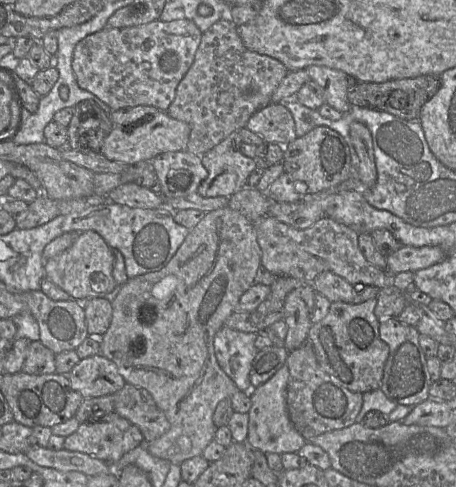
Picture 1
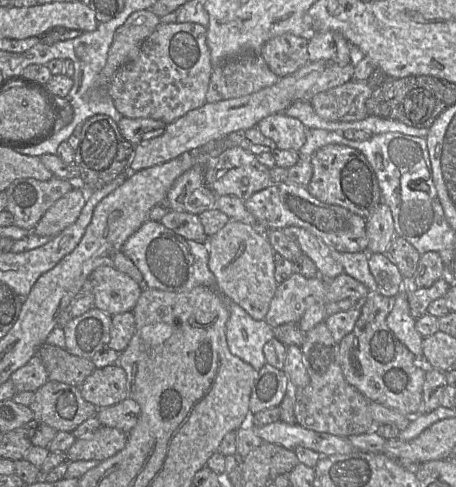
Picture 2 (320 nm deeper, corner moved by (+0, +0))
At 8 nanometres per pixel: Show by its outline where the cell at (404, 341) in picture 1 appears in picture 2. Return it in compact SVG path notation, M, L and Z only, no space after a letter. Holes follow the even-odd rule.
M403 289L392 300L392 308L387 315L386 324L416 358L422 359L424 337L416 330L415 322L410 314L407 293Z

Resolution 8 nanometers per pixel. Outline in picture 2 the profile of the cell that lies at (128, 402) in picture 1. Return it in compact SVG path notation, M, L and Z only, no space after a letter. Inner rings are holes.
M130 397L105 408L99 408L96 416L103 426L110 426L128 433L137 423L139 404Z

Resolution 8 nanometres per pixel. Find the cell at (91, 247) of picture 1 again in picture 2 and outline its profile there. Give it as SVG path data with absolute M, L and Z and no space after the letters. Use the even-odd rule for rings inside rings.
M103 265L95 269L91 276L95 307L110 316L134 309L143 287L113 265Z

